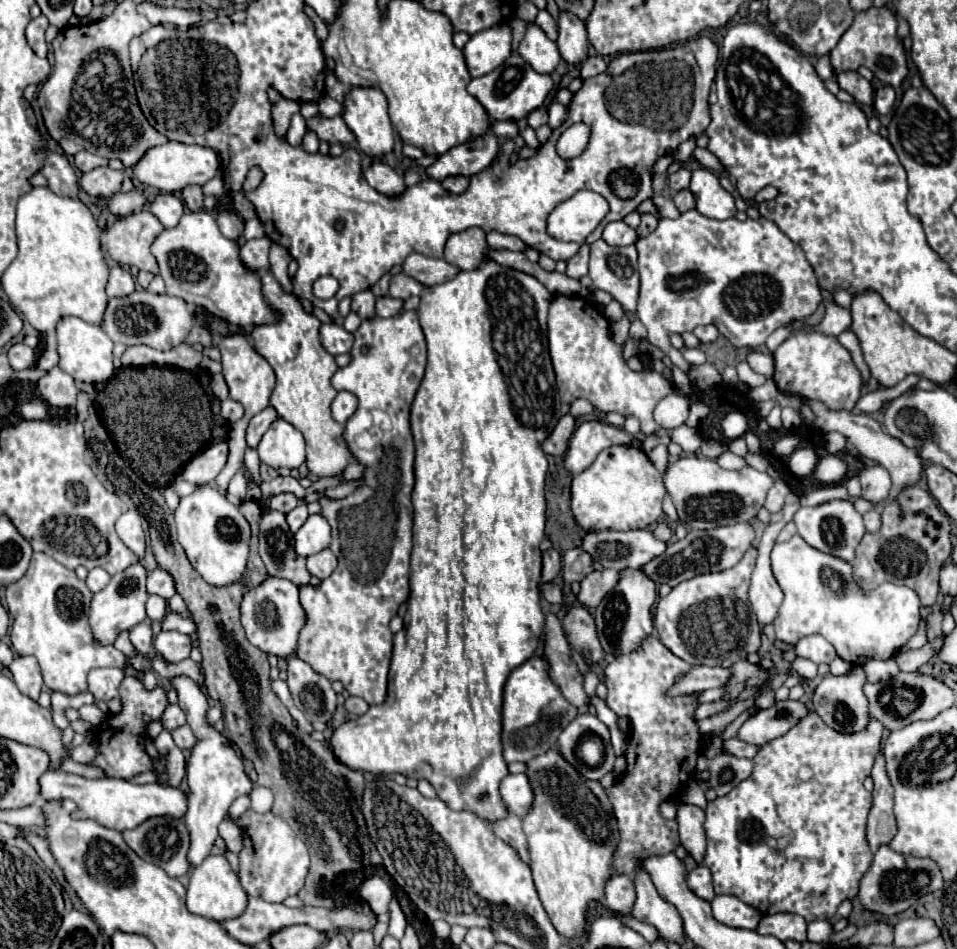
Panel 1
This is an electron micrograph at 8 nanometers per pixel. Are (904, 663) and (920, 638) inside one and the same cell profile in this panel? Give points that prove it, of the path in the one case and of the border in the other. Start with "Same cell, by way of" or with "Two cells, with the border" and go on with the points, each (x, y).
Two cells, with the border (900, 652), (922, 648), (928, 641)

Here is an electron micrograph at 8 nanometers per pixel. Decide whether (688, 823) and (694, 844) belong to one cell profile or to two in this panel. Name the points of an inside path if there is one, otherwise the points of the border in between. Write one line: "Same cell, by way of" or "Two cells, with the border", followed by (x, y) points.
Same cell, by way of (693, 834)

